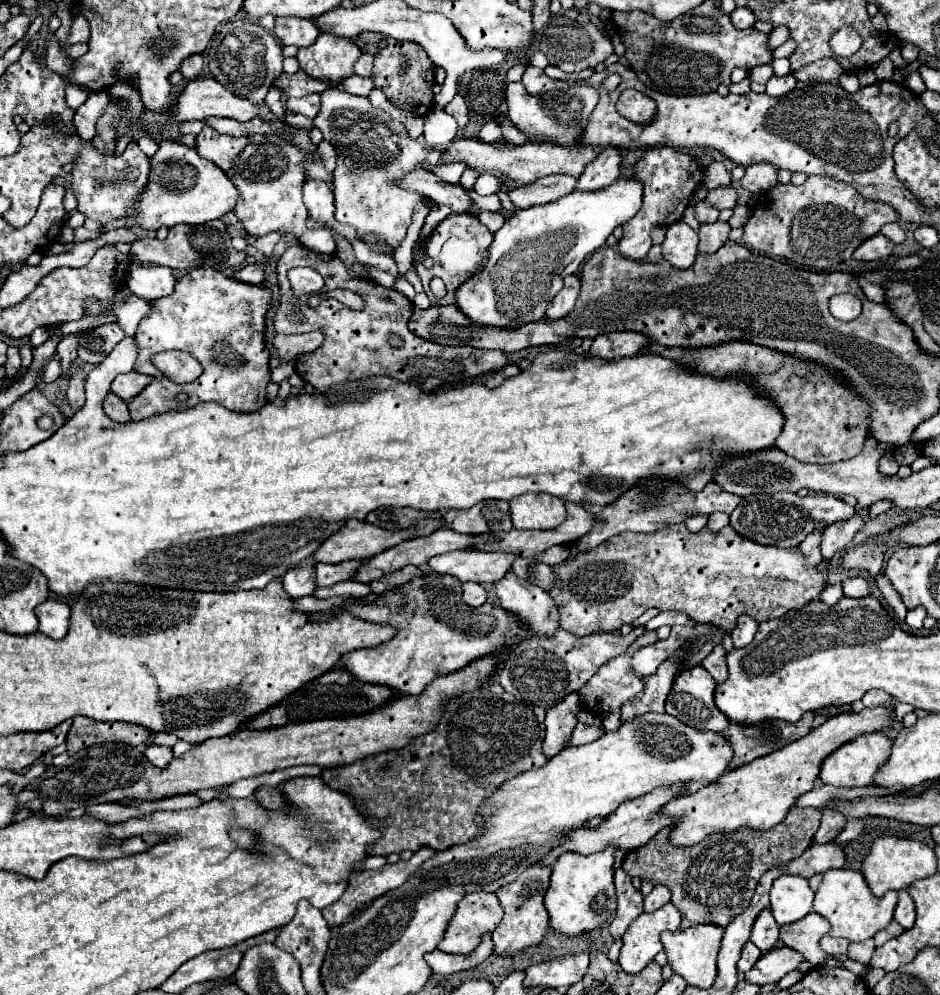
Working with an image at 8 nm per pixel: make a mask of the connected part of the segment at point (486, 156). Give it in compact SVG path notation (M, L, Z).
M457 139L445 151L445 161L441 161L441 163L443 165L463 163L465 167L475 169L475 171L495 171L501 177L509 177L513 181L527 185L545 175L555 175L555 173L563 173L563 175L571 175L571 177L579 179L583 169L593 161L593 157L597 157L597 151L593 147L565 149L565 147L551 145L551 143L531 143L529 141L529 143L517 145L517 147L499 147L497 149L479 139Z

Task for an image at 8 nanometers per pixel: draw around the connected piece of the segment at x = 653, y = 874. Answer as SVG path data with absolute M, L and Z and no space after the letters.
M793 807L789 809L785 821L781 825L775 825L773 829L767 829L765 833L757 833L757 829L739 829L737 833L713 833L713 837L707 837L705 841L699 841L697 845L691 845L689 849L677 849L675 845L669 845L669 829L661 829L653 839L649 839L647 845L633 849L625 855L623 869L627 871L629 877L639 877L647 879L651 883L661 883L671 889L673 893L673 905L681 913L681 925L691 927L691 925L701 925L701 923L715 923L721 927L727 927L735 915L745 911L749 907L749 901L755 893L755 887L759 883L759 877L777 867L785 865L787 861L799 857L811 843L813 843L813 833L819 829L821 813L813 807Z

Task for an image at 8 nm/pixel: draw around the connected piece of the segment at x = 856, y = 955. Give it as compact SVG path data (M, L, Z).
M865 939L865 941L859 941L859 943L851 943L847 957L853 959L853 961L857 961L857 963L867 965L869 959L871 959L871 955L873 955L873 951L875 951L873 939Z

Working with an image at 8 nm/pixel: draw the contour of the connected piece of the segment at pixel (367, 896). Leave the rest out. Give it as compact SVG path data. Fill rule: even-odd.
M421 847L417 853L413 853L413 857L411 857L409 861L399 861L399 863L395 863L395 865L389 865L389 863L387 863L387 865L383 865L381 869L375 869L375 871L355 873L355 875L351 877L351 881L349 881L349 885L347 885L343 897L341 897L339 901L335 901L333 905L321 909L321 913L323 913L323 917L327 919L329 927L339 927L339 925L343 925L345 921L349 921L349 917L353 917L353 913L357 913L357 911L359 911L361 907L365 907L369 901L373 901L373 899L377 899L379 895L387 893L389 889L395 889L395 887L399 887L401 883L405 883L405 879L407 879L411 873L415 873L415 869L417 869L423 861L427 861L429 857L433 857L433 855L435 855L435 849L431 849L431 847Z

